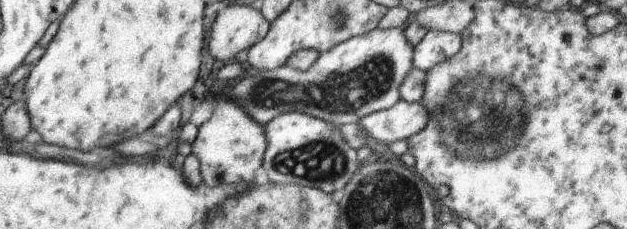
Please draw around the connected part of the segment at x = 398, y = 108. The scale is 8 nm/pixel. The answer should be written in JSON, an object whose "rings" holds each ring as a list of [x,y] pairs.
{"rings":[[[400,100],[390,109],[367,115],[358,124],[370,139],[389,144],[400,139],[410,139],[428,127],[428,121],[430,115],[426,105]]]}

